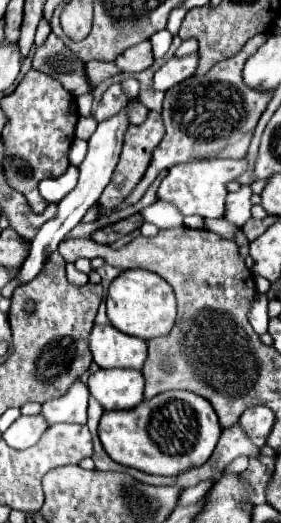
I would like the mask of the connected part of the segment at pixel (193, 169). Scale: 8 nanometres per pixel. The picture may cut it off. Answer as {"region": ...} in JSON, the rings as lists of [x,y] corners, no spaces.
{"region":[[[246,156],[240,160],[232,158],[214,158],[214,160],[194,160],[186,164],[176,164],[168,170],[166,178],[158,188],[158,200],[174,204],[184,216],[202,216],[202,218],[222,218],[224,216],[224,200],[226,200],[226,184],[242,176],[248,168]]]}

